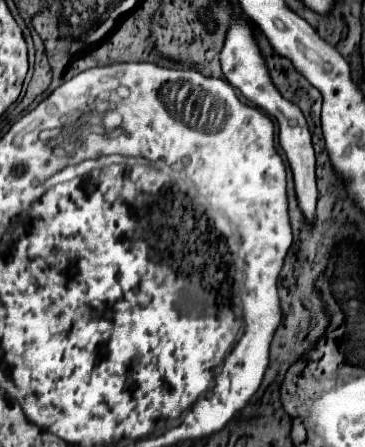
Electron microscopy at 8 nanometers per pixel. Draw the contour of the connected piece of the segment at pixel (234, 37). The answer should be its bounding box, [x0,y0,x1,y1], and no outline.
[221,18,317,228]

